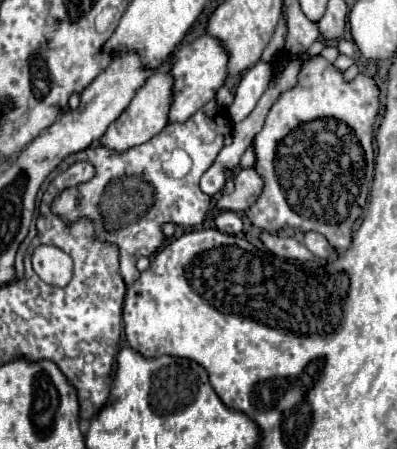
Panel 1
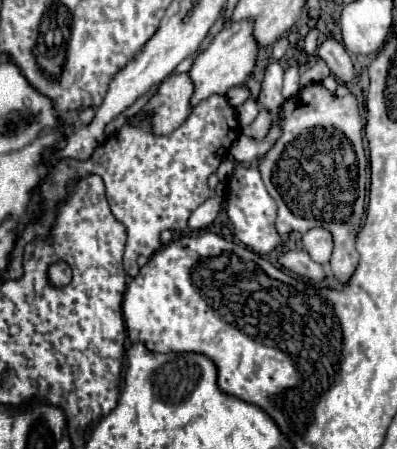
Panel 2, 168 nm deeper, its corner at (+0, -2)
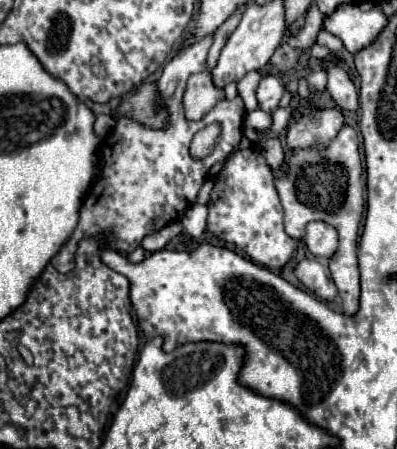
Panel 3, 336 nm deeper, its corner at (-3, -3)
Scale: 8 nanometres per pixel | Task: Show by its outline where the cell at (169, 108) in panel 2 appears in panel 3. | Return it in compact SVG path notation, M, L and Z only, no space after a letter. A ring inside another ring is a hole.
M209 71L203 73L195 73L189 77L187 81L187 89L183 95L183 111L185 111L185 119L189 121L199 121L205 113L209 113L213 109L213 105L217 101L221 101L225 97L223 89L217 89L211 81Z

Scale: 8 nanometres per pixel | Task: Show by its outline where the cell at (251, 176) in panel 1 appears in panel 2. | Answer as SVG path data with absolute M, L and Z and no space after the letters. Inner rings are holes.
M210 196L206 202L202 202L192 212L192 216L188 218L188 228L190 230L200 230L200 228L210 226L222 208L224 208L224 198L222 196Z

